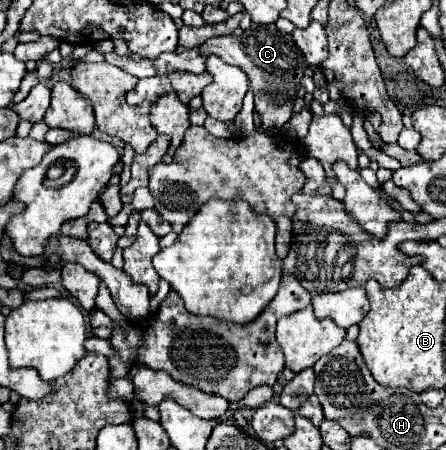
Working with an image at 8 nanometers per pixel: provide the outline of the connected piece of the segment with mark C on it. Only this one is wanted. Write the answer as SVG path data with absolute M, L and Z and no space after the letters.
M252 23L250 27L252 27L250 35L248 31L244 31L242 43L238 43L238 39L232 35L212 37L204 45L200 45L200 53L204 53L204 57L214 53L222 57L226 63L240 67L250 79L256 111L264 117L264 121L270 121L270 123L264 123L264 129L278 131L284 125L284 121L292 117L292 105L300 89L300 79L304 77L304 71L308 65L302 51L296 47L292 35L280 33L276 25Z

